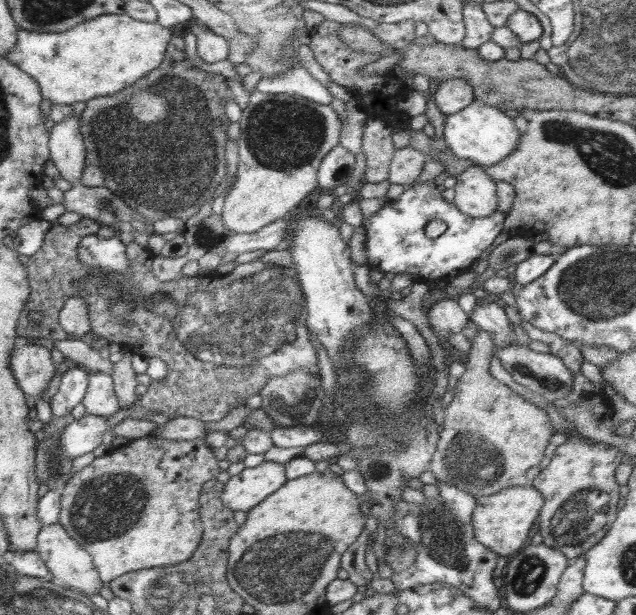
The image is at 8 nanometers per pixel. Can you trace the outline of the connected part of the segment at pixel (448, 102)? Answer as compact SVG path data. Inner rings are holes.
M463 79L441 81L435 92L435 104L444 115L456 114L474 100L473 88Z

